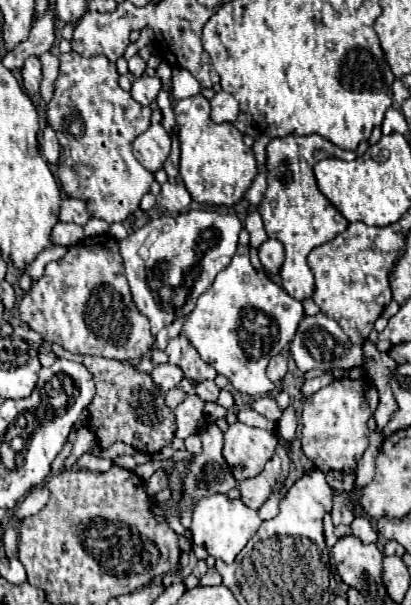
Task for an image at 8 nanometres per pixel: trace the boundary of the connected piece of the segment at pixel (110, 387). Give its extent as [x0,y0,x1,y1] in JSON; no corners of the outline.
[43,343,175,455]

